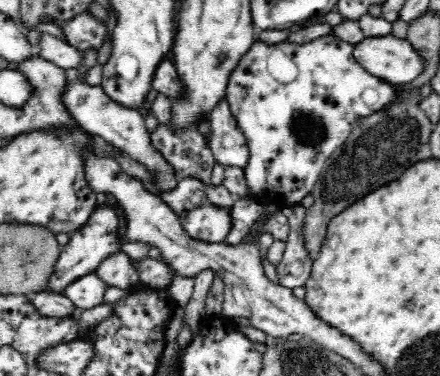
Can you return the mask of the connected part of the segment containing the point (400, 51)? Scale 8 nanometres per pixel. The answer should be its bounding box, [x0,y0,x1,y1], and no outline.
[352,33,422,84]

